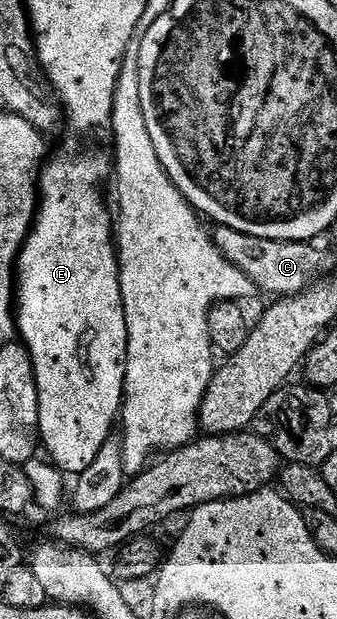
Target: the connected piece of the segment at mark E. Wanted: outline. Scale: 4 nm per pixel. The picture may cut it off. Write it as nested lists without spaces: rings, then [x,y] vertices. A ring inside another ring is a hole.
[[[75,150],[72,154],[59,154],[55,159],[42,167],[41,177],[37,182],[37,190],[41,197],[37,202],[37,213],[27,235],[27,241],[23,243],[19,251],[17,263],[17,334],[28,352],[31,353],[33,368],[35,369],[35,383],[39,389],[39,437],[42,449],[47,449],[46,457],[67,476],[78,476],[97,460],[97,452],[112,437],[117,419],[121,414],[123,404],[123,381],[125,380],[125,368],[127,367],[127,325],[125,324],[125,308],[121,300],[121,280],[119,279],[119,255],[117,253],[117,238],[113,233],[113,214],[107,211],[103,203],[103,194],[99,191],[99,185],[110,179],[113,174],[113,158],[110,153],[103,150]]]

